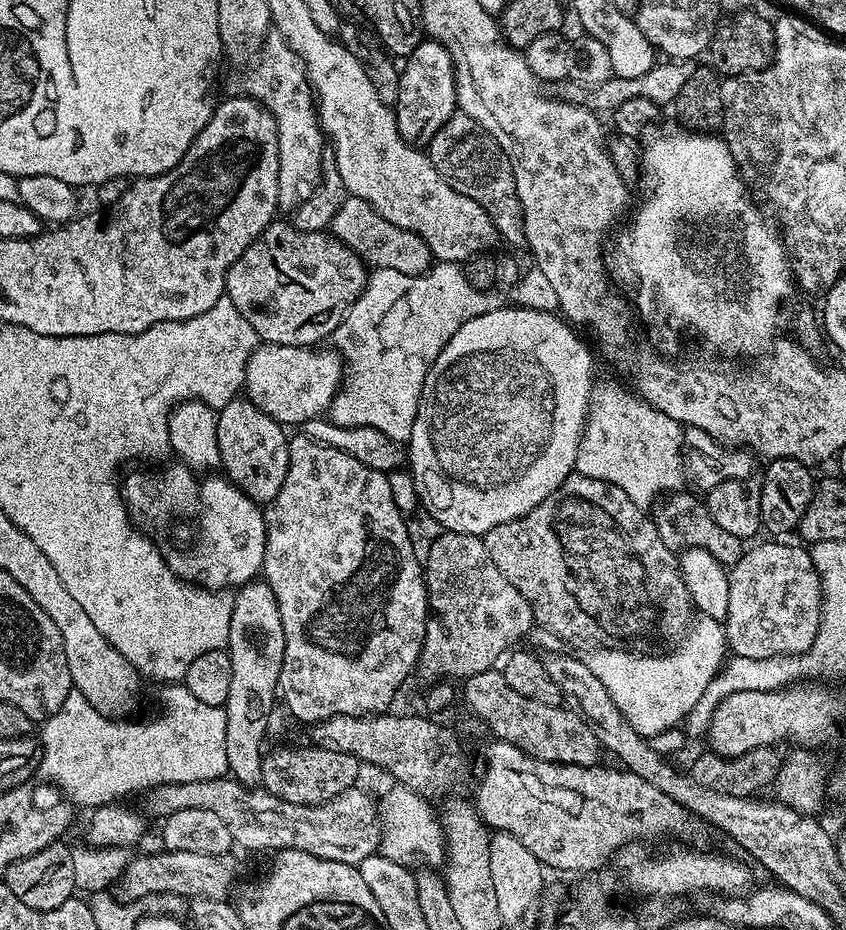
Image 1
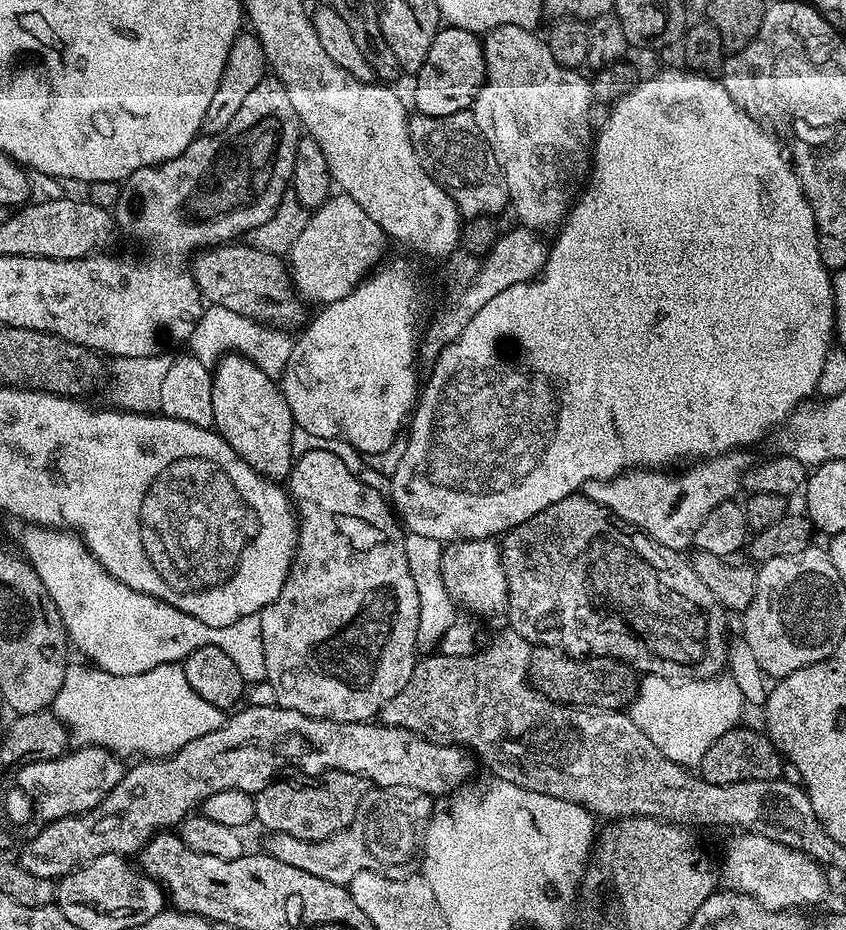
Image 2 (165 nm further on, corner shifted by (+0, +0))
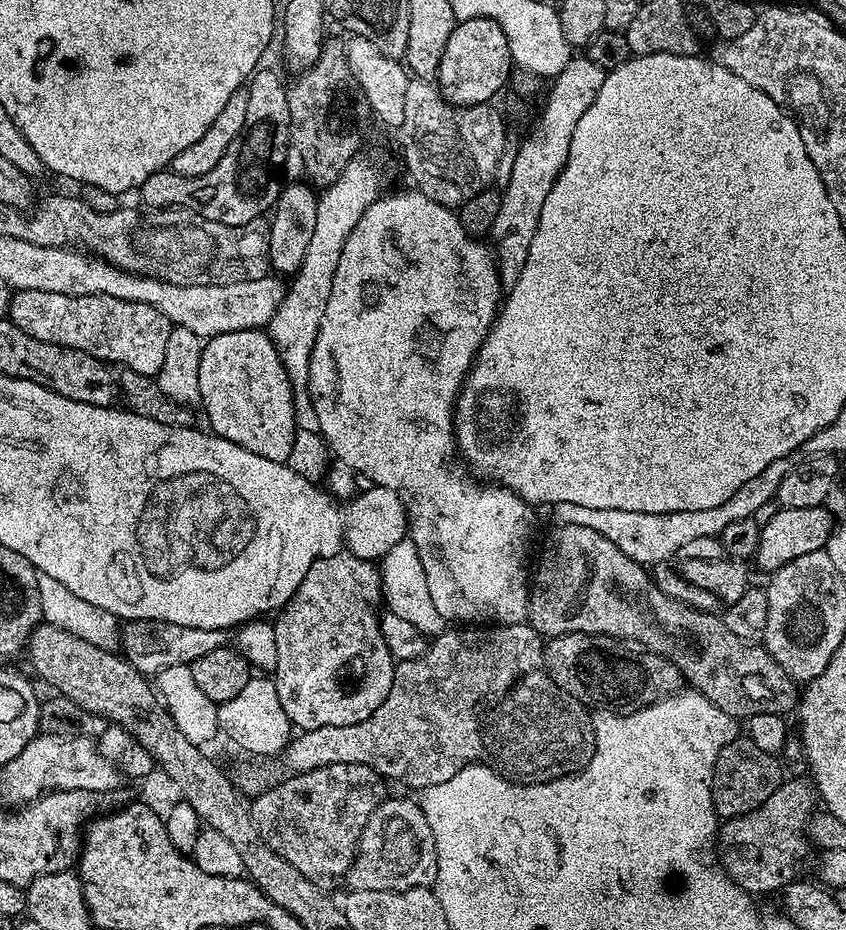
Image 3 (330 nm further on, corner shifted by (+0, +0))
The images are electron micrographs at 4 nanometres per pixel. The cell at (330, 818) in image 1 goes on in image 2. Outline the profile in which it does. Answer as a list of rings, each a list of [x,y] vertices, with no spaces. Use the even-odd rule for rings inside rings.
[[[372,786],[362,798],[352,825],[344,831],[325,840],[303,840],[290,834],[273,832],[263,837],[263,851],[278,858],[278,862],[286,862],[286,866],[306,870],[306,874],[314,874],[314,878],[335,884],[346,886],[354,874],[363,872],[380,872],[383,876],[403,880],[413,875],[421,863],[424,833],[428,831],[433,807],[433,797],[410,790],[410,786]]]

